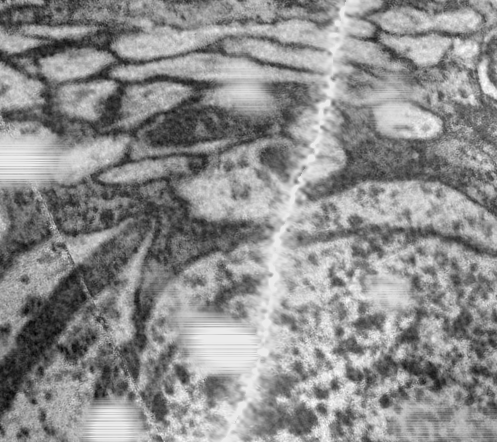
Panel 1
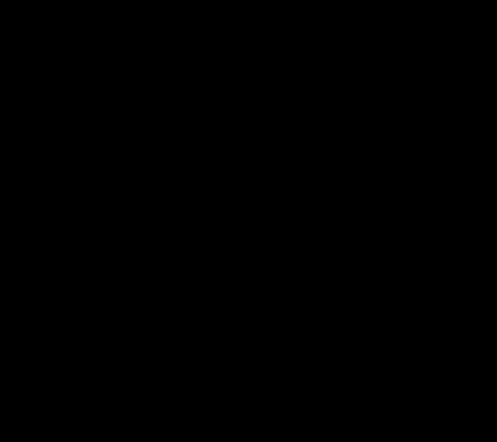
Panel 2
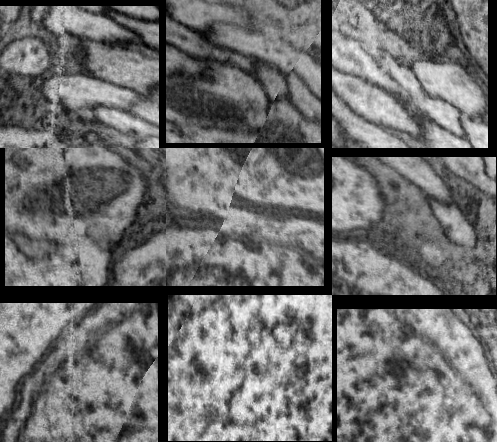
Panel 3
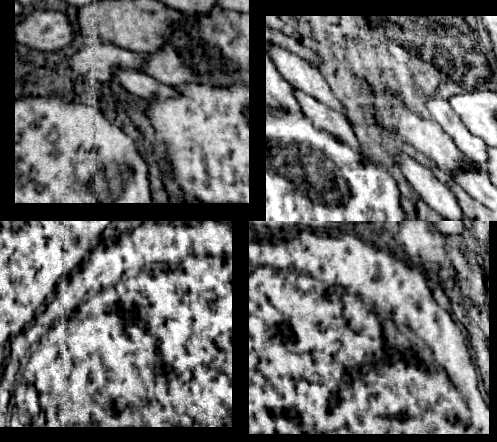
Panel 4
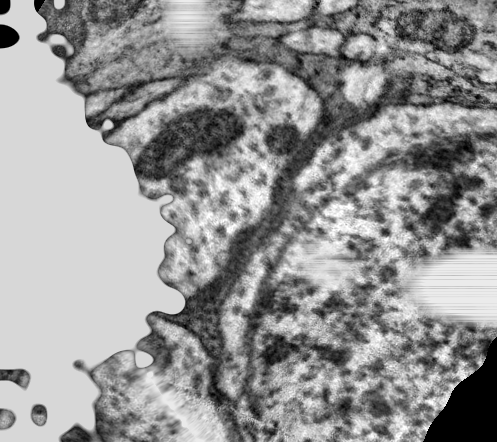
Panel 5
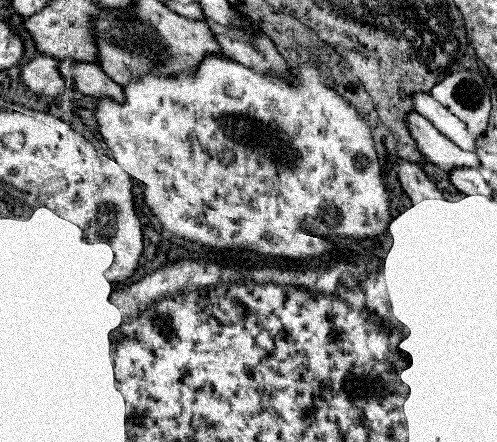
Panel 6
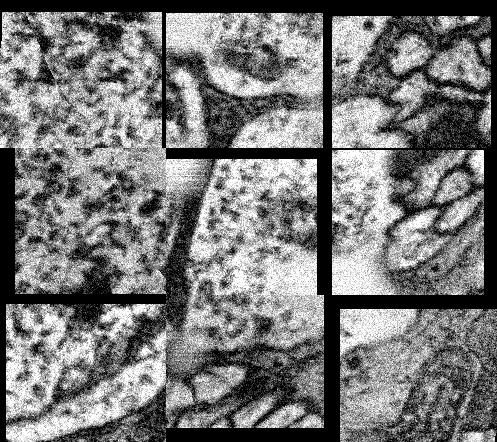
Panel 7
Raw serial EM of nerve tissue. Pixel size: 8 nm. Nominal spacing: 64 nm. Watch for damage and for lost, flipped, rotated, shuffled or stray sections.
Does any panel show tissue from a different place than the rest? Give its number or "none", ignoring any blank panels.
none

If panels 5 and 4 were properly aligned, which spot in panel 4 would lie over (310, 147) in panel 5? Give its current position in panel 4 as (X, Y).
(345, 236)

